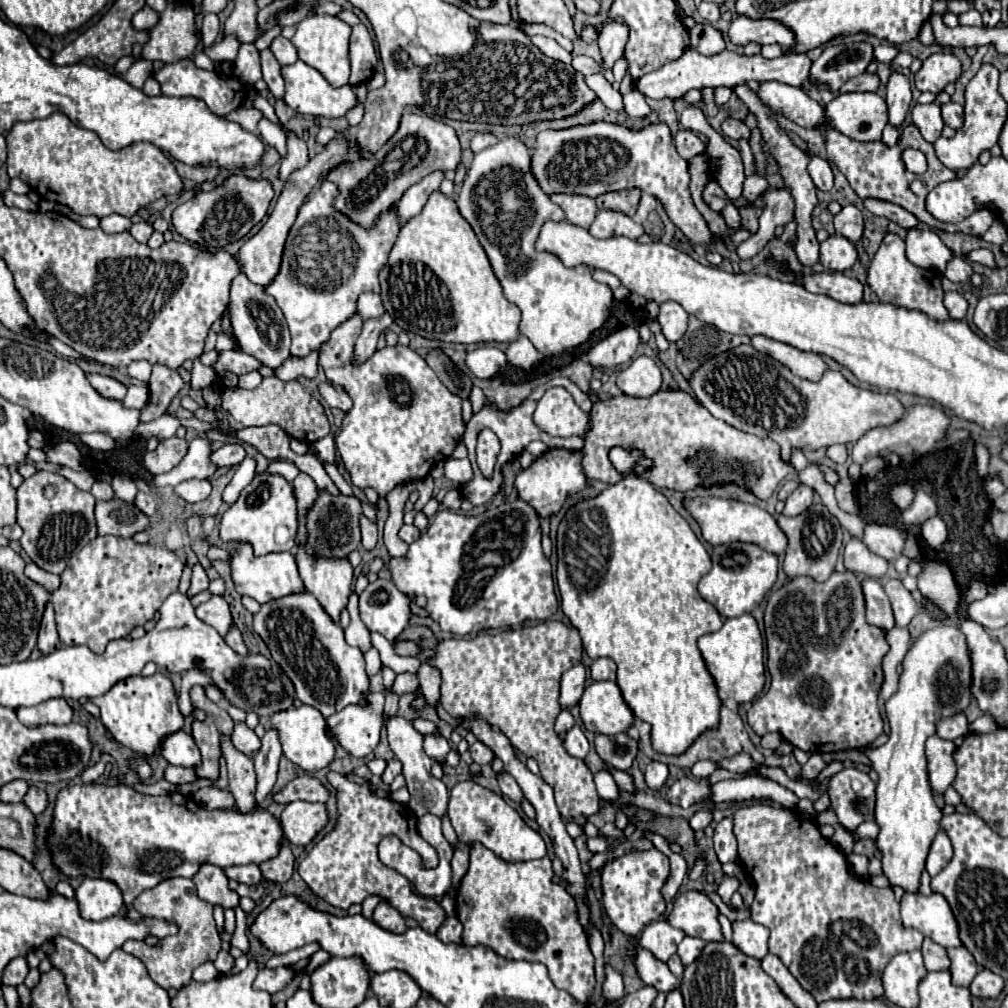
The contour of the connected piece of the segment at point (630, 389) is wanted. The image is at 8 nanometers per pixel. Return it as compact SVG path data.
M642 355L620 371L616 385L624 395L652 397L662 387L662 375L654 359Z

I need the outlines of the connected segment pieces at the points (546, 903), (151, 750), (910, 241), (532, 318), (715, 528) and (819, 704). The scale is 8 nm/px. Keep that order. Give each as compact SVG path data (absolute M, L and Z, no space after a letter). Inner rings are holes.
M482 843L470 845L470 867L456 891L456 917L462 923L462 945L486 945L502 957L536 961L548 967L558 989L586 1003L594 991L594 955L578 921L574 897L552 881L548 857L508 863Z
M156 673L152 677L142 677L142 675L128 677L126 681L118 681L118 685L114 685L108 693L104 693L100 697L92 697L88 701L92 701L94 705L98 705L100 719L108 727L108 731L114 735L114 739L118 743L126 745L128 749L132 749L140 757L152 757L152 755L156 755L160 751L164 739L184 727L184 717L178 711L178 697L176 697L176 691L172 687L172 681L166 675L162 675L162 673Z
M910 229L906 235L906 255L914 265L934 271L944 271L946 263L952 259L952 251L942 243L942 239L932 229Z
M506 137L474 157L458 203L474 205L484 201L484 197L490 201L488 207L458 209L482 241L494 273L502 283L504 297L520 307L520 333L526 335L542 355L556 355L568 347L578 347L606 321L612 305L612 289L594 281L590 269L584 265L566 269L558 257L534 249L534 237L538 237L542 221L548 221L550 217L554 217L554 221L564 221L564 213L534 181L530 173L530 149L522 141ZM504 193L518 195L514 207L508 207L506 211L504 205L500 205Z
M684 497L684 507L686 511L694 517L694 521L700 525L702 537L710 545L724 545L732 541L744 541L744 543L754 543L764 551L770 551L774 555L780 555L786 551L786 535L782 529L778 529L774 517L760 509L758 505L748 505L732 499L720 499L720 497Z
M832 573L828 581L816 583L798 577L790 585L780 587L768 599L764 613L766 647L768 647L768 671L772 685L768 693L758 697L748 709L748 725L758 737L766 733L778 733L792 747L808 753L832 753L844 749L858 749L872 743L884 733L884 721L880 717L878 691L882 685L882 657L888 651L886 633L866 623L866 609L860 581L854 573Z

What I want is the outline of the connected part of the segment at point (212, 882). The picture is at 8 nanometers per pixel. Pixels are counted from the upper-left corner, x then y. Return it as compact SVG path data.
M202 865L202 869L192 877L198 887L198 897L210 905L220 905L224 909L236 909L240 905L240 895L230 891L228 877L220 867Z

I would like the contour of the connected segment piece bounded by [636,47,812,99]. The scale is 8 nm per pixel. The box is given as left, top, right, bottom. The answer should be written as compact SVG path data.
M688 47L682 53L682 57L678 57L676 61L638 79L636 89L652 99L664 99L664 97L682 99L684 93L690 89L706 89L706 87L716 89L720 85L736 87L746 81L780 81L786 85L802 87L810 83L810 67L812 67L812 59L808 55L782 55L778 59L764 59L762 55L746 57L732 51L722 51L714 57L706 57L706 55L700 55L696 49Z

